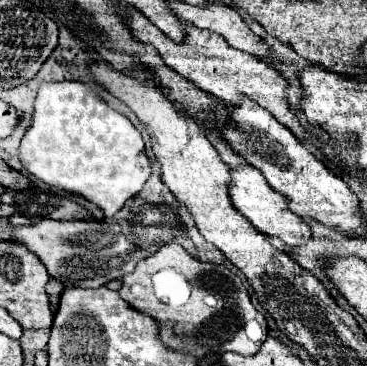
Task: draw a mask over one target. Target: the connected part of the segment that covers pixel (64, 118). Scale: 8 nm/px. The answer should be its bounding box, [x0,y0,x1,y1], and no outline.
[19,81,151,217]

